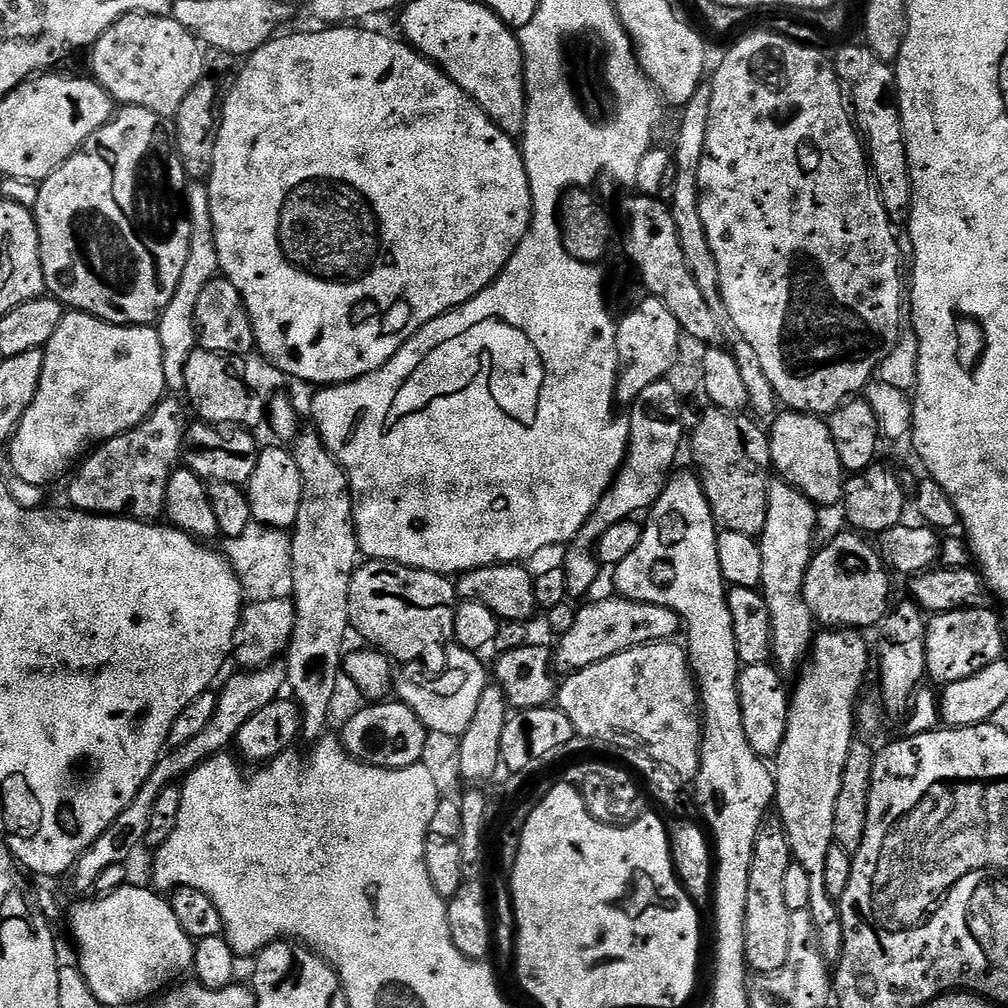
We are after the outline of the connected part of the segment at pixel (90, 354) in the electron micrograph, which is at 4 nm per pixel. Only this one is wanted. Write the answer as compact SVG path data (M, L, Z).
M69 311L62 318L58 330L54 330L54 338L50 338L44 348L42 382L38 386L38 394L34 394L30 410L22 414L22 422L6 451L18 477L28 483L48 486L51 480L58 479L93 448L141 424L165 396L162 342L155 327L108 324L97 316Z

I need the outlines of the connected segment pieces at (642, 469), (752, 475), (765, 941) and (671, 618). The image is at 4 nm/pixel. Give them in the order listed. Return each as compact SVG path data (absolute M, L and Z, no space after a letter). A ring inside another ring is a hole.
M668 378L653 382L648 389L642 390L642 394L638 394L636 401L630 405L630 438L624 465L608 487L607 494L600 499L598 506L582 526L582 530L578 530L578 534L566 548L568 553L564 556L562 567L566 574L569 597L584 596L595 586L602 571L602 565L596 559L596 543L602 538L602 534L606 534L612 524L639 517L639 512L647 513L652 505L658 502L677 467L676 459L680 456L680 443L683 440L685 443L686 440L686 428L684 432L684 404L680 401L679 390L672 382Z
M708 410L696 429L691 429L690 444L692 440L694 471L700 477L717 525L726 532L759 537L766 526L768 485L774 469L769 433L755 422L748 414Z
M765 819L754 842L754 858L750 862L750 886L746 890L746 962L753 973L769 976L790 958L790 922L793 912L786 906L786 870L794 863L788 835L779 819Z
M615 599L600 600L597 604L588 604L577 611L574 627L555 641L554 668L557 673L571 674L591 664L602 662L619 652L643 644L672 642L677 639L676 635L679 632L681 635L682 621L674 610L637 600Z

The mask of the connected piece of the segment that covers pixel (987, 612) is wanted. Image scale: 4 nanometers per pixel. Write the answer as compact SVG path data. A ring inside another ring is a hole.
M975 608L974 610L958 609L956 612L941 612L933 615L928 620L928 633L926 634L926 676L933 685L943 686L962 682L962 678L970 678L978 674L986 666L990 666L995 660L1001 659L1004 653L1004 630L1000 626L1000 620L995 616L992 608Z

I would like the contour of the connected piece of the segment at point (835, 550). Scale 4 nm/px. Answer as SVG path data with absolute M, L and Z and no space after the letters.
M845 530L840 536L834 538L829 545L825 548L819 549L819 551L813 555L810 566L806 570L806 578L804 579L804 585L802 586L802 594L804 596L806 606L810 610L813 621L815 621L817 625L824 624L820 626L823 626L828 630L865 630L864 628L868 628L870 626L872 626L872 628L877 627L880 621L888 614L890 610L890 603L888 604L888 600L890 598L890 580L888 576L890 577L890 574L884 563L881 562L879 551L875 548L875 545L873 543L871 545L868 540L869 537L867 535L861 534L855 530Z

